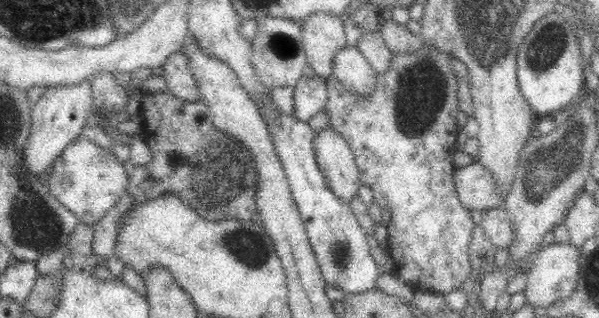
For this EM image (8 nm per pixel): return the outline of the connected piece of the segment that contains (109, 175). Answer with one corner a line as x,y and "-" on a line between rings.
79,136
65,148
62,156
53,162
47,180
51,180
49,190
73,212
78,224
93,226
106,212
109,212
127,194
128,175
111,150
105,150
95,141

